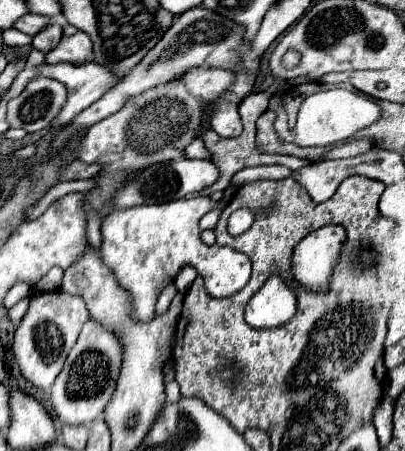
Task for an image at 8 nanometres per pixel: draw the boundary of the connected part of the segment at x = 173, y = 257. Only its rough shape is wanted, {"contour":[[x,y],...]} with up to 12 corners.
{"contour":[[210,197],[116,209],[100,253],[130,293],[132,319],[156,317],[184,265],[212,297],[248,283],[252,261],[206,245]]}

